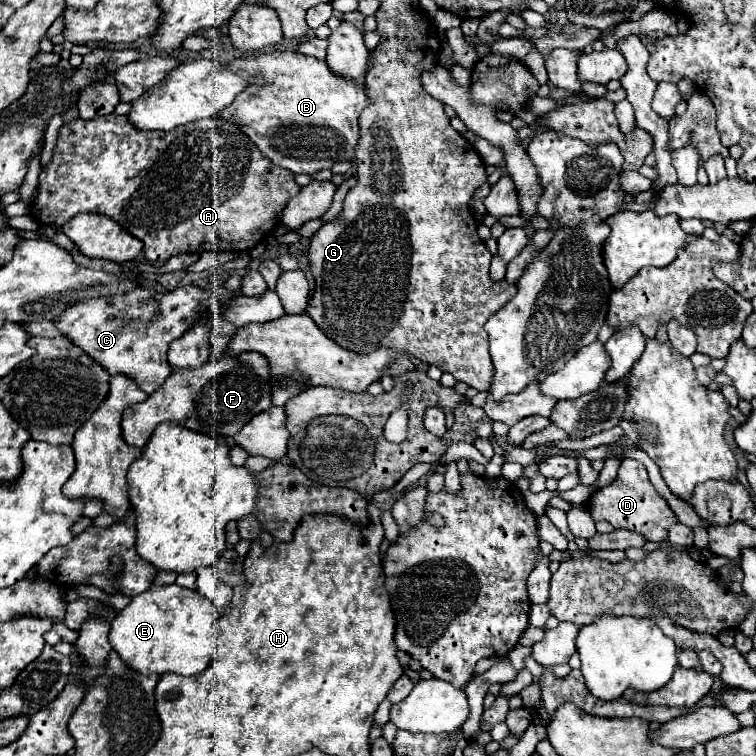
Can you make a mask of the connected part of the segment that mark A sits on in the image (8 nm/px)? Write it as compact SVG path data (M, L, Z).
M108 114L94 120L76 118L58 130L52 160L40 172L30 216L42 226L60 228L80 212L104 214L144 242L146 260L166 262L182 252L246 252L254 248L280 224L282 210L298 192L294 174L264 158L232 122L204 118L174 132L140 132L128 124L126 116Z

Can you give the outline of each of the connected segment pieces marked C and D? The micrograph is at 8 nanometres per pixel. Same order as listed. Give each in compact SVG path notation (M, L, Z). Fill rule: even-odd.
M136 286L132 292L120 296L100 296L92 300L82 300L64 314L52 318L54 326L72 344L82 348L92 356L110 376L124 374L132 378L148 396L164 384L172 368L166 364L166 352L172 340L188 332L190 328L208 320L228 320L236 328L250 322L268 322L284 316L284 308L276 292L264 292L262 296L238 296L220 304L212 292L198 286L180 286L166 294L152 288Z
M630 458L622 460L622 464L618 468L618 476L612 484L608 484L604 488L598 488L594 492L594 496L590 496L588 512L594 520L606 520L616 530L618 528L636 530L642 536L646 536L650 542L666 540L668 528L678 522L678 518L672 512L672 508L668 506L668 502L652 486L652 482L648 478L648 472L646 472L646 466L640 464L638 460L630 460Z

